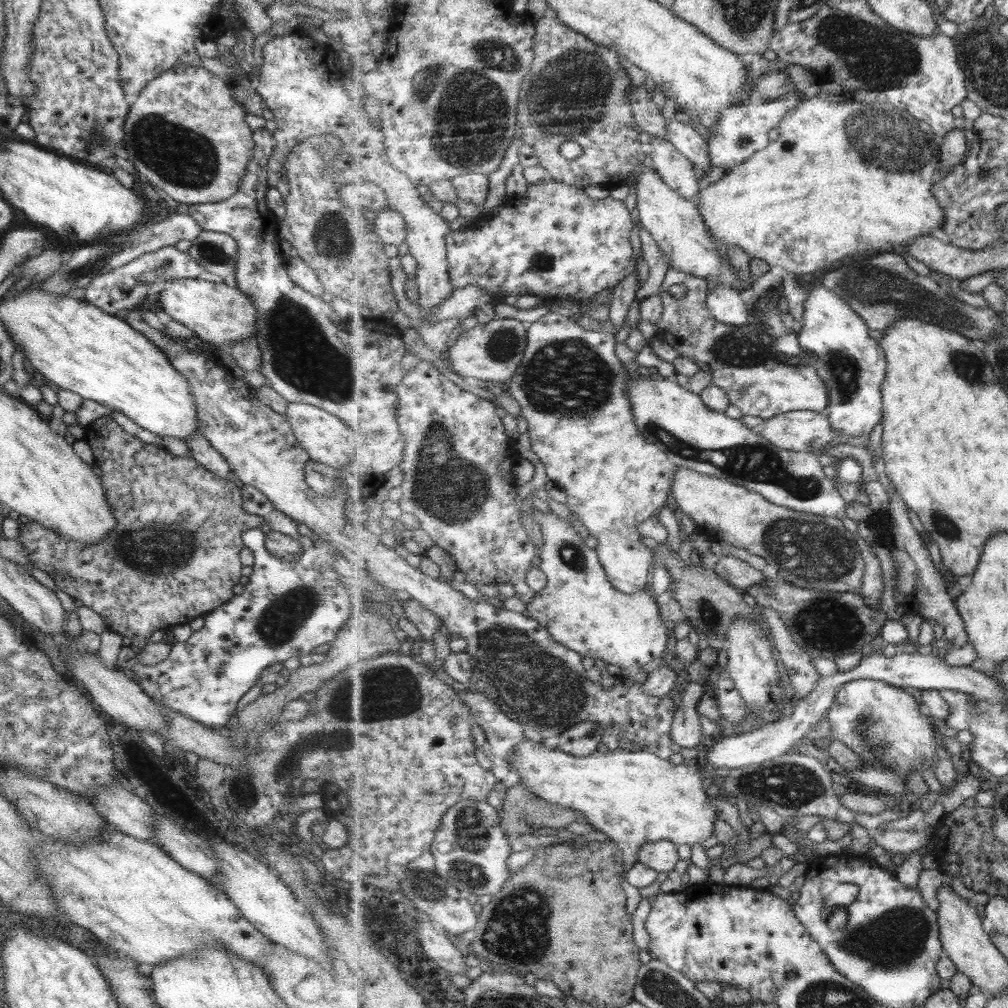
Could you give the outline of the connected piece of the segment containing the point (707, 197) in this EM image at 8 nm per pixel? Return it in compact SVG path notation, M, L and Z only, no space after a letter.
M813 92L804 103L788 112L777 126L779 137L765 150L757 152L743 164L733 167L718 181L700 190L700 208L705 224L716 242L738 246L753 258L764 260L769 266L781 266L786 272L803 275L811 272L825 272L838 268L850 256L867 256L875 253L891 253L907 250L908 246L920 236L929 235L933 230L944 230L945 211L933 193L935 182L940 179L940 144L944 137L933 132L929 124L919 120L906 110L888 102L862 103L848 102L846 97L840 102L825 100L825 94Z

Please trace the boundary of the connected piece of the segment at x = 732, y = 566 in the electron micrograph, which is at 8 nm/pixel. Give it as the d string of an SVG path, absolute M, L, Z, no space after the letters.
M723 556L718 560L714 568L716 573L724 580L741 590L750 590L757 583L762 583L769 578L757 568L753 568L749 562L733 558L733 556Z

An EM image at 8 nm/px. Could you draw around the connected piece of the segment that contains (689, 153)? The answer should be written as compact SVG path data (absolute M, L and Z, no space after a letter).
M668 118L668 141L671 141L687 158L697 166L699 174L707 172L712 166L710 150L705 138L693 125L683 124L677 118Z

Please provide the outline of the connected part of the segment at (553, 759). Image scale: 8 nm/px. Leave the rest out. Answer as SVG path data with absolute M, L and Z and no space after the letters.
M523 741L514 750L514 759L509 762L520 775L520 782L543 800L553 804L574 808L586 816L585 822L601 830L614 841L622 851L626 870L638 862L640 850L648 842L668 840L677 845L703 844L715 830L715 806L703 788L703 777L695 762L673 765L669 759L647 751L595 751L589 756L573 756L554 747L546 741Z

